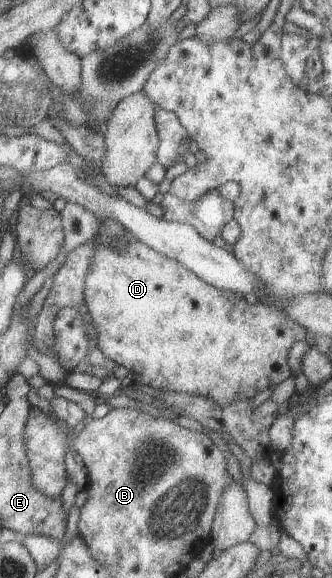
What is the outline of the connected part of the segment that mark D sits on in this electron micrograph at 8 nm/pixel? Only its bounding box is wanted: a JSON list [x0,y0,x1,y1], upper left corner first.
[84,219,312,407]

